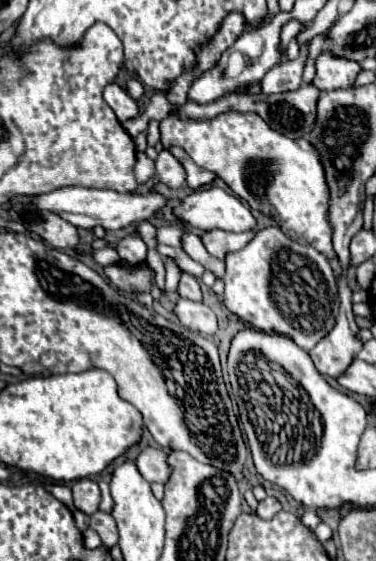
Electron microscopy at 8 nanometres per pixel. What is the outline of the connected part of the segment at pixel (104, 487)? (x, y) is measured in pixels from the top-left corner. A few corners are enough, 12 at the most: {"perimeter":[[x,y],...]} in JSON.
{"perimeter":[[99,481],[101,505],[99,509],[109,513],[113,499],[109,495],[109,485]]}

